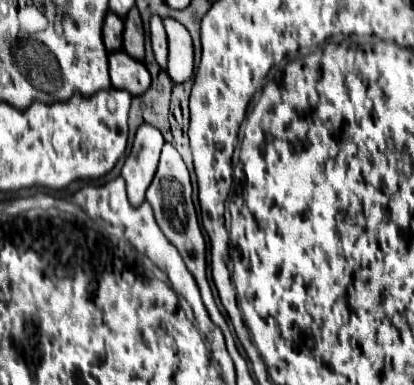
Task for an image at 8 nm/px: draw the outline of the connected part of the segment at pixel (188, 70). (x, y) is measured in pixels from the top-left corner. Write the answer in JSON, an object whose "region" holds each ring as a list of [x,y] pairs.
{"region":[[[165,18],[165,32],[169,38],[167,74],[173,82],[187,82],[193,76],[193,40],[189,30],[175,18]]]}

